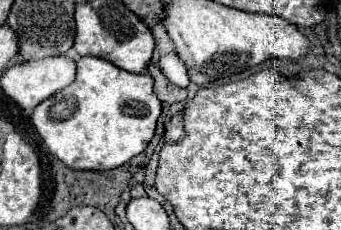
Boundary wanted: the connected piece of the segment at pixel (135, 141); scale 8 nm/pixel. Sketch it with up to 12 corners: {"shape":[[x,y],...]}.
{"shape":[[77,60],[33,110],[49,152],[111,170],[147,148],[161,100],[149,74]]}

